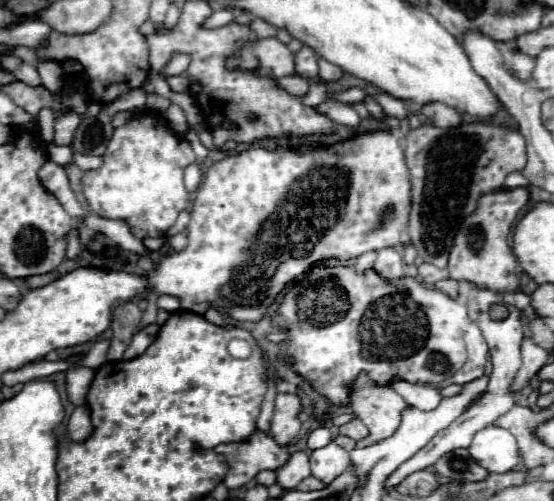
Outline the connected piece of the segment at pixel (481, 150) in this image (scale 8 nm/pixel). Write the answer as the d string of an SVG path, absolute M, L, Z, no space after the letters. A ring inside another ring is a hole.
M463 123L457 129L441 131L433 125L409 129L405 159L411 173L411 213L409 213L409 237L417 247L419 257L437 267L447 267L449 251L457 227L469 211L477 205L477 195L485 191L503 189L505 177L513 171L523 171L527 163L525 139L507 127L489 127L487 123ZM491 141L491 147L489 147ZM467 205L467 213L465 213Z

